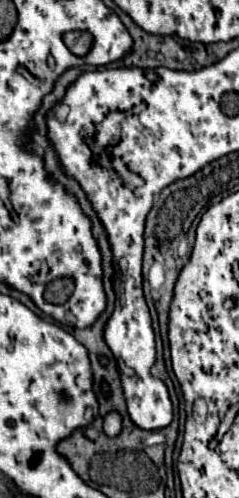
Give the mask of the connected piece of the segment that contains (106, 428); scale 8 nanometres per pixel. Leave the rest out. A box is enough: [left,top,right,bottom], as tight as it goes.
[103,412,122,438]

